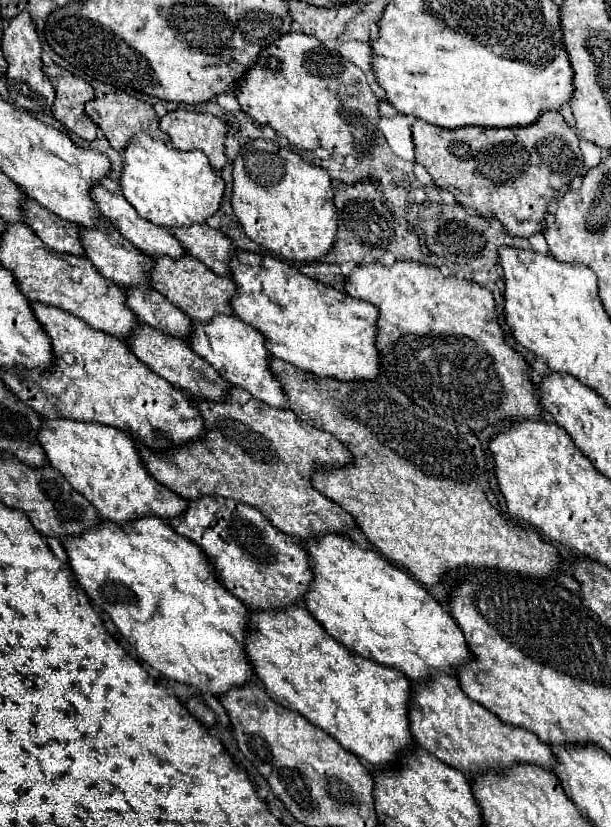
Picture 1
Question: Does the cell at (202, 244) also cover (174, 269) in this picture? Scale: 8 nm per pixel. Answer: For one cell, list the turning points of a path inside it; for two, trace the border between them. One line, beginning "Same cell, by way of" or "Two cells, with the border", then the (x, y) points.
Two cells, with the border (187, 255), (199, 260), (199, 263), (206, 265), (214, 274), (231, 277)

